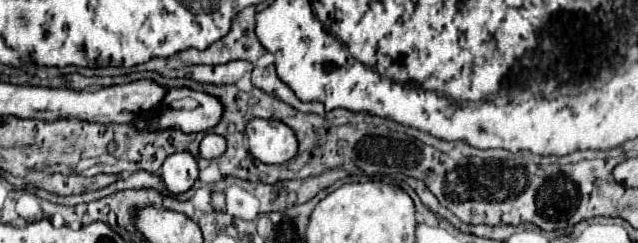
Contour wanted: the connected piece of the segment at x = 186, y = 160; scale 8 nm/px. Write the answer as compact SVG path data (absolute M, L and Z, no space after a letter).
M189 151L173 153L171 157L167 157L167 161L163 163L163 169L161 169L161 179L165 181L167 189L173 195L189 191L193 187L193 183L197 181L197 177L199 177L197 159Z

